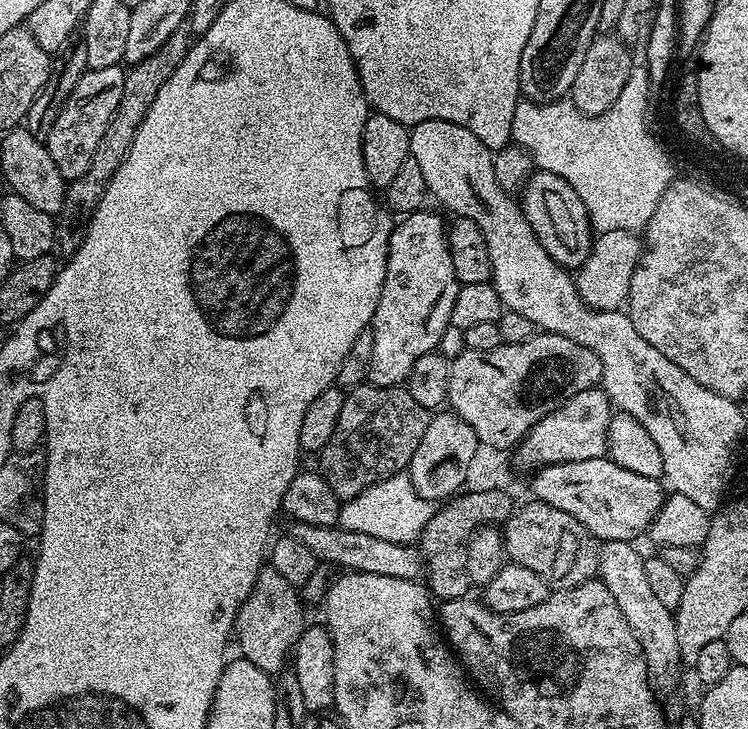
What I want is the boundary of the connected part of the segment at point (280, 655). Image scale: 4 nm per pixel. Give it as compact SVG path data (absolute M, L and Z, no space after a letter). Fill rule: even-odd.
M271 566L261 568L246 602L242 602L236 615L234 644L240 647L239 655L254 662L258 670L279 673L289 663L292 650L304 632L304 611L306 608L297 588L286 582L286 578L282 578L282 574Z

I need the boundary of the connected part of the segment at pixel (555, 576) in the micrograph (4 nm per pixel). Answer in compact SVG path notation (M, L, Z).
M535 498L529 501L521 508L519 505L503 525L507 559L534 570L534 574L557 589L573 588L593 579L600 571L600 544L596 537L582 526L582 522L578 522L578 518L570 518L566 510L558 510L558 506L550 506Z

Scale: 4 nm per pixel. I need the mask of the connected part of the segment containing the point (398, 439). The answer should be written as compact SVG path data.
M365 382L351 389L342 402L342 414L338 414L338 422L334 425L334 434L330 434L330 442L318 454L318 471L330 482L330 490L341 502L353 500L362 490L374 486L391 476L399 476L407 469L414 458L414 450L418 450L418 442L422 442L422 434L426 434L426 426L430 426L433 413L426 406L418 406L414 398L410 398L407 387L380 388L377 384Z

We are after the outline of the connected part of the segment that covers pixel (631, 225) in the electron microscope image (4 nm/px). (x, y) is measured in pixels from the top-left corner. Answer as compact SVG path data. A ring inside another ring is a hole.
M636 66L626 86L622 86L622 94L618 94L614 106L597 116L583 116L568 98L549 104L536 104L524 98L514 110L512 140L532 157L533 165L539 171L558 174L570 182L570 186L574 186L574 194L582 198L582 206L586 206L588 220L597 233L606 230L639 233L650 222L662 194L674 179L672 164L663 146L652 137L648 129L648 94L648 70L644 66Z

